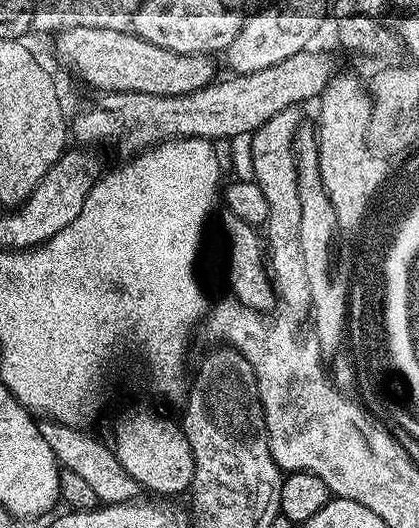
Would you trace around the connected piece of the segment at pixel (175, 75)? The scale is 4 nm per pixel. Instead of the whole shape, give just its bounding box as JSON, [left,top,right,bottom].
[54,28,216,96]

